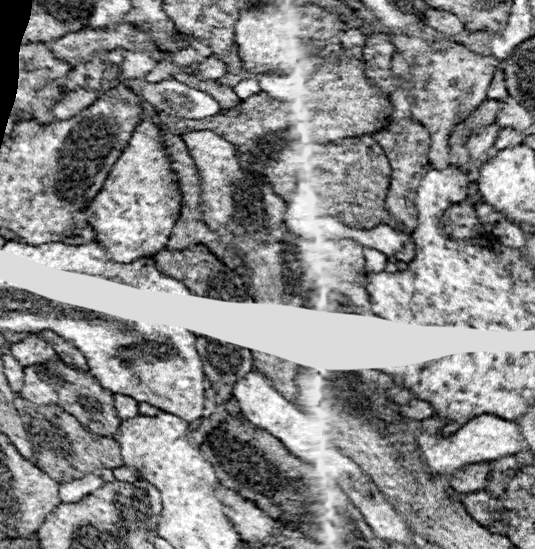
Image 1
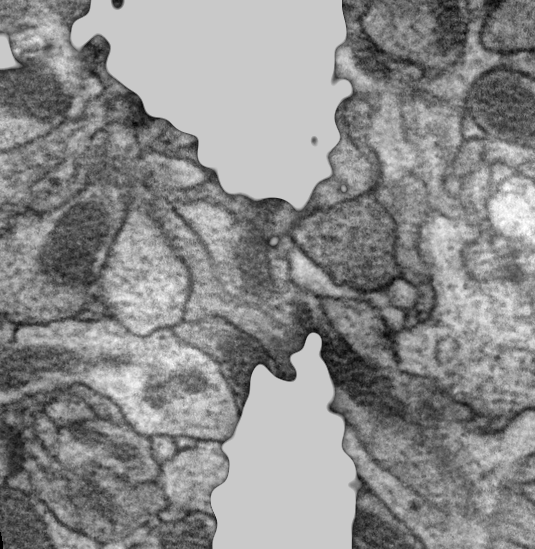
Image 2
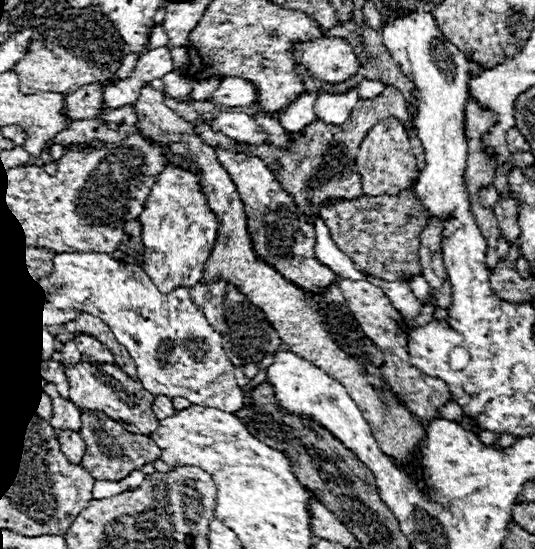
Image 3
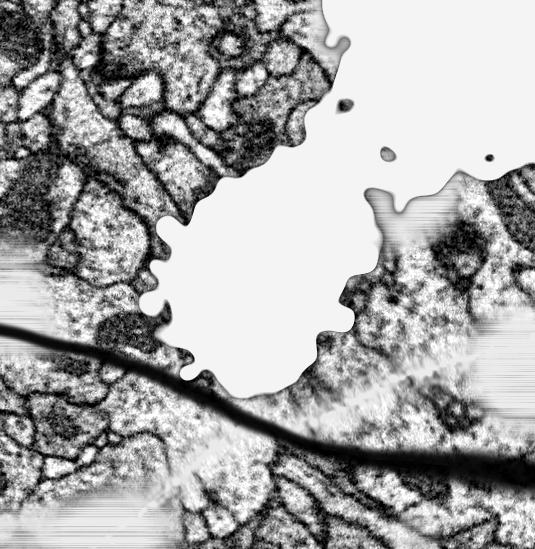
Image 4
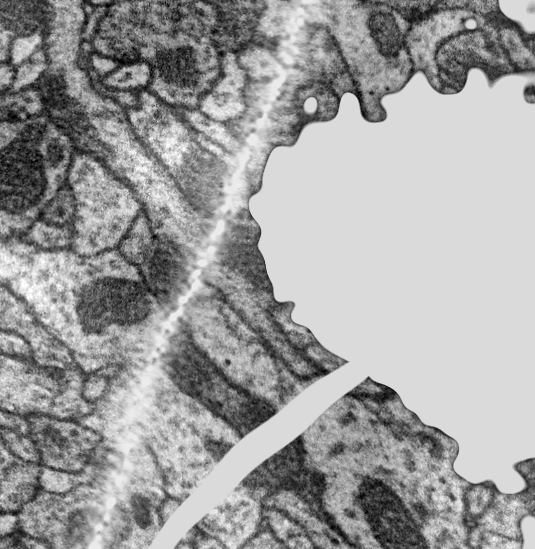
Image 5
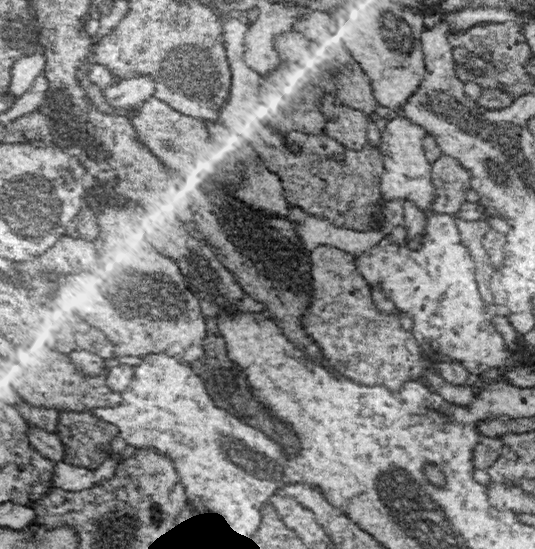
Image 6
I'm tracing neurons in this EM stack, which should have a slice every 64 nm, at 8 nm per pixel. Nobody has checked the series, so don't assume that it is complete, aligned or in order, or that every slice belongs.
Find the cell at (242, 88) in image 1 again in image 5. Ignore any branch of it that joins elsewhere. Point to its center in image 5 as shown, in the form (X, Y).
(225, 102)

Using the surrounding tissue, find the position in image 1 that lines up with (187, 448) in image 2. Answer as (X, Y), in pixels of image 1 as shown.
(147, 415)

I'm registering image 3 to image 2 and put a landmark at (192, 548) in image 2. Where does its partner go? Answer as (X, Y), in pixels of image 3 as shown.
(181, 497)

